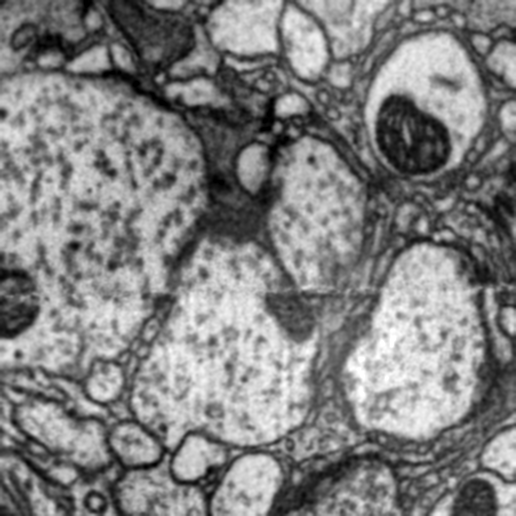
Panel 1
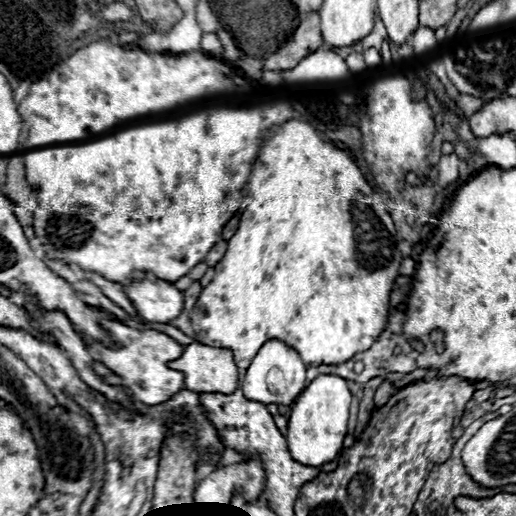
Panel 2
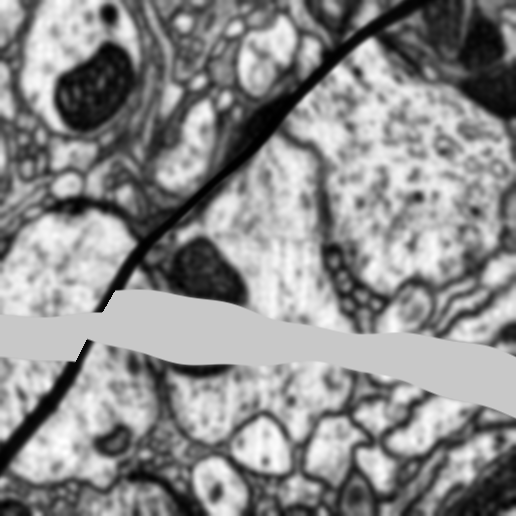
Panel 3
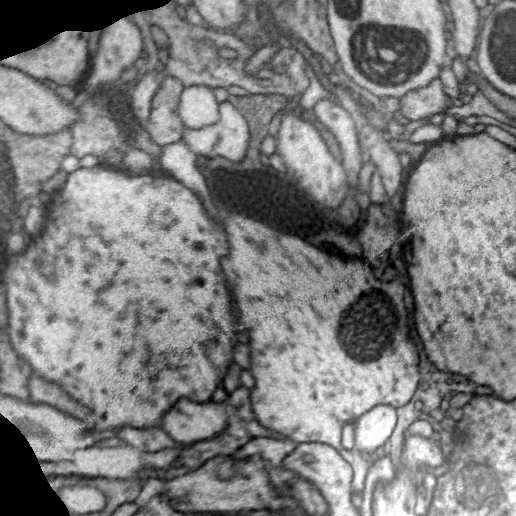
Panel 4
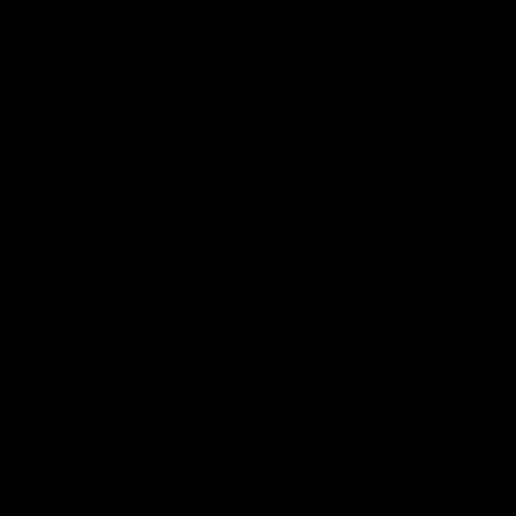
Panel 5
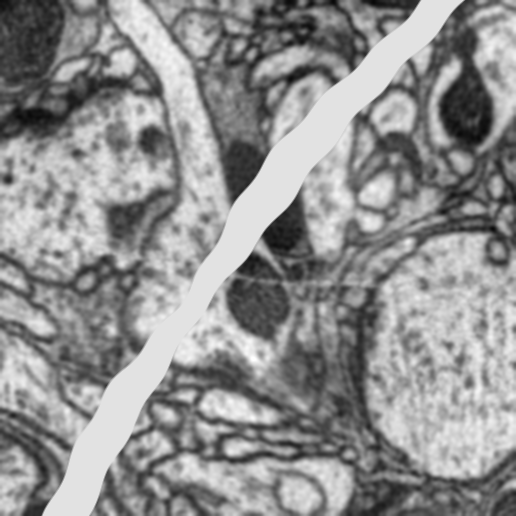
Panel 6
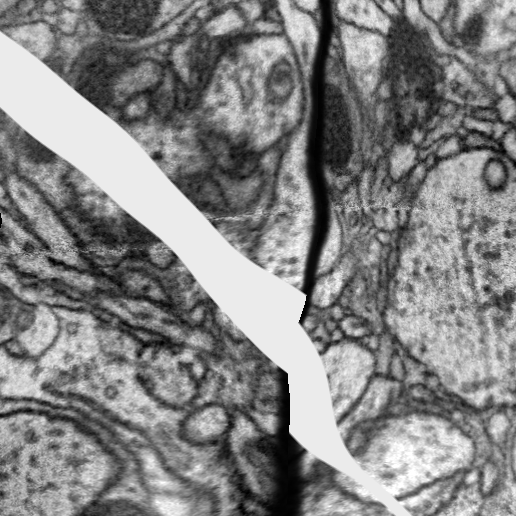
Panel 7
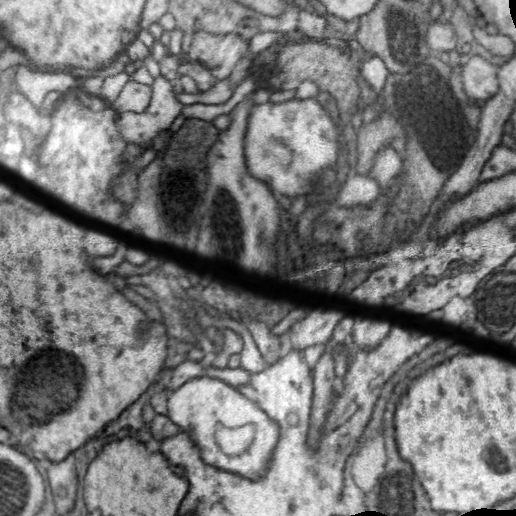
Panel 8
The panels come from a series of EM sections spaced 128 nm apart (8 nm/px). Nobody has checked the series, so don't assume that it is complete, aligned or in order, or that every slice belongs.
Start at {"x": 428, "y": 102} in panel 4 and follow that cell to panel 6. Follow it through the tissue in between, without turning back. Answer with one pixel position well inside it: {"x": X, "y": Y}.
{"x": 464, "y": 163}

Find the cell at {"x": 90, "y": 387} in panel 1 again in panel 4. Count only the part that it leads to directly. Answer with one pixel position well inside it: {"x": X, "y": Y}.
{"x": 185, "y": 421}

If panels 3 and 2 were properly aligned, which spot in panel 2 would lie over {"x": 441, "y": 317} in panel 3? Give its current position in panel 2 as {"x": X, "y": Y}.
{"x": 104, "y": 288}

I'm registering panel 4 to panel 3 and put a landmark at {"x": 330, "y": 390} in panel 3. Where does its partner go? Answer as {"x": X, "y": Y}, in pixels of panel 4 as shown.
{"x": 292, "y": 421}

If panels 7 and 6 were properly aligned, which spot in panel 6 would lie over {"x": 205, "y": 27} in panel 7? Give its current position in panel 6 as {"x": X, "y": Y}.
{"x": 90, "y": 79}

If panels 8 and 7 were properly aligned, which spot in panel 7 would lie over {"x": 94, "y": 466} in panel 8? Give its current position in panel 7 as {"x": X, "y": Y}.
{"x": 457, "y": 429}

